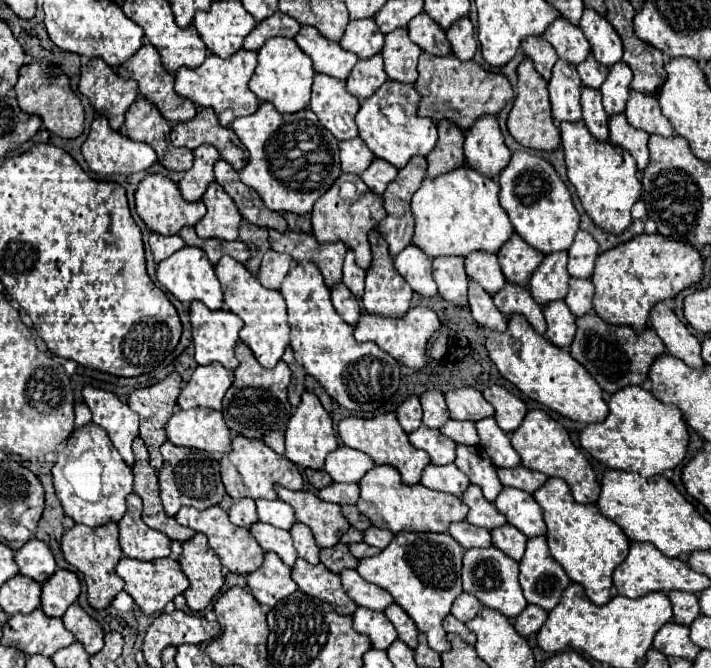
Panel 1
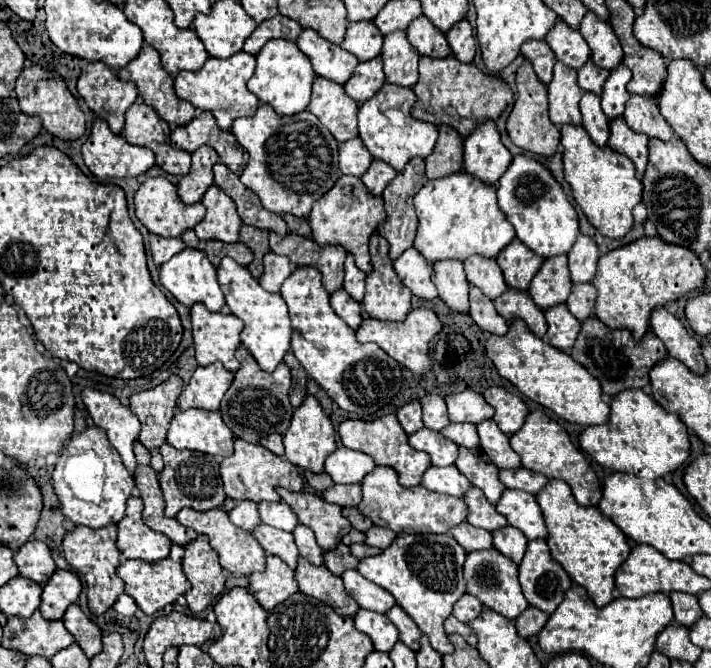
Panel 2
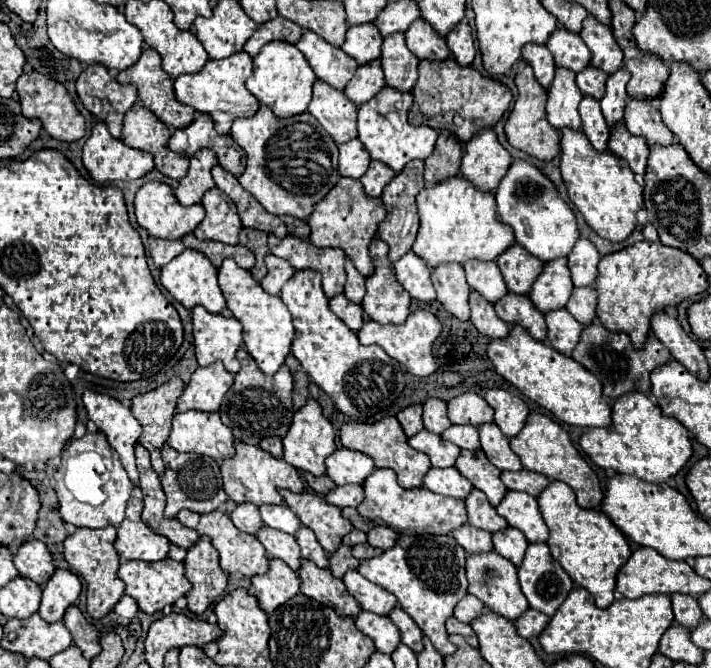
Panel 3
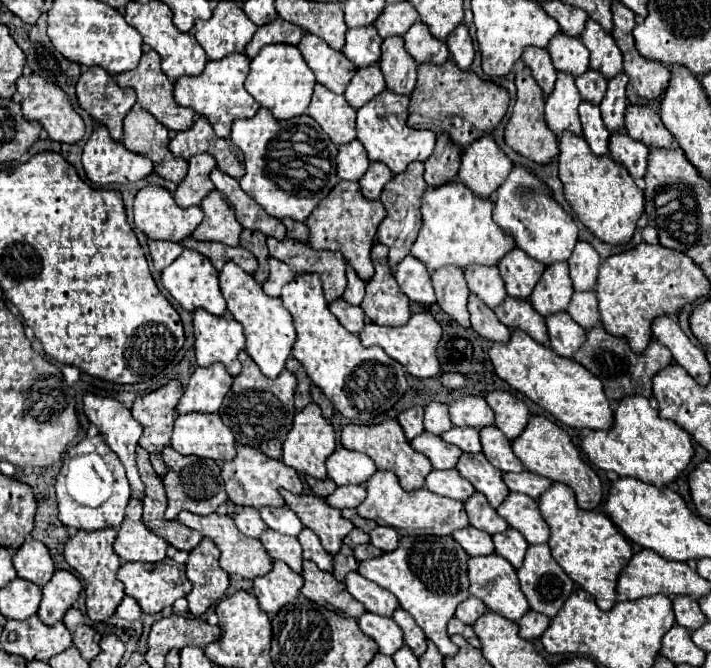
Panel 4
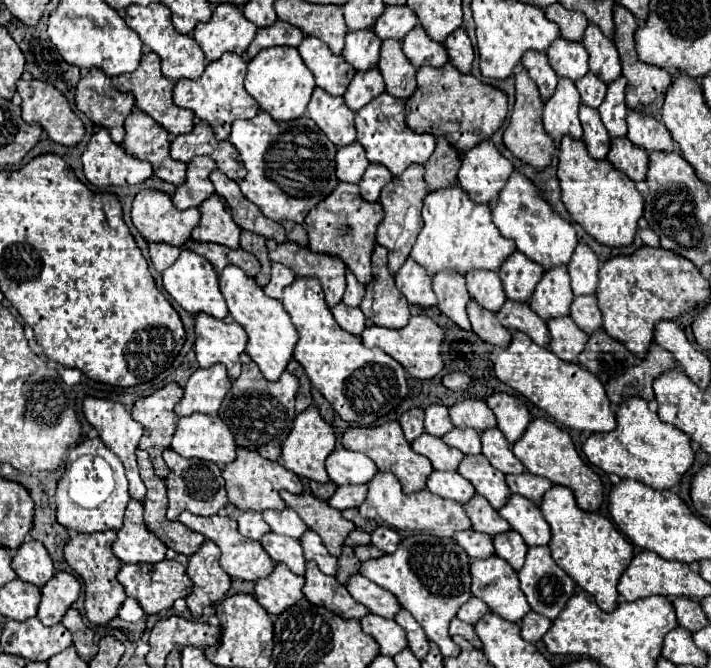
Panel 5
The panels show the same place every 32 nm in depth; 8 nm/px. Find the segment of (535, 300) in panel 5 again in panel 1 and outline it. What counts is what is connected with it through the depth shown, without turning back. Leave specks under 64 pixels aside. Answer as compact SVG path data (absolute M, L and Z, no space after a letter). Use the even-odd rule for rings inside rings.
M552 252L552 256L544 256L542 264L530 278L530 294L538 304L548 304L566 296L570 280L566 264L568 252Z

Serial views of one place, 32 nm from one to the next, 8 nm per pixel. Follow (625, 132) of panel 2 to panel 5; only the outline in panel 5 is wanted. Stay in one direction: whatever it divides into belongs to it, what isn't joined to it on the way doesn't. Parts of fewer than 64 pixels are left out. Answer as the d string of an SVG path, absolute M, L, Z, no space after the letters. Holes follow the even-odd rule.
M628 138L610 142L608 160L634 182L646 178L648 152L644 152L644 148L636 148L636 144L628 144Z

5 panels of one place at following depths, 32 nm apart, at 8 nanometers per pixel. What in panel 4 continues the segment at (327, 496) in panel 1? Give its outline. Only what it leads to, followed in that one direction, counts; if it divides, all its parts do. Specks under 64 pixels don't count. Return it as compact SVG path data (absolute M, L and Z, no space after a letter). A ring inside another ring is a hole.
M364 484L360 486L338 486L328 498L326 502L334 508L356 508L358 504L362 504L362 500L366 498L366 488Z

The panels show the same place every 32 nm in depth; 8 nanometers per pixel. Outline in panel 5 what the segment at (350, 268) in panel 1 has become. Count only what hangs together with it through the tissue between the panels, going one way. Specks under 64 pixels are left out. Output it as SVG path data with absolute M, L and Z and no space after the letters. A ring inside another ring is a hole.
M348 270L346 272L346 292L344 292L344 296L342 296L342 302L346 304L346 306L360 306L360 302L362 302L362 298L364 298L364 284L360 284L358 280L356 280L356 276L352 276L352 272Z

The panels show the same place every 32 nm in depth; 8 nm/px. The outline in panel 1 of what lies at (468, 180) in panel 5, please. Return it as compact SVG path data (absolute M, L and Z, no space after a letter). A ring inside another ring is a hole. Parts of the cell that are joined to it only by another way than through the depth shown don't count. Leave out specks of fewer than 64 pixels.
M482 116L470 130L466 130L464 156L468 166L494 180L508 166L512 152L504 142L496 116Z

